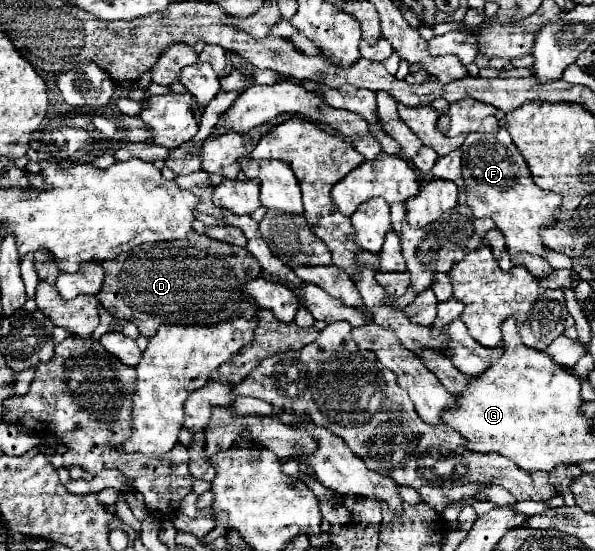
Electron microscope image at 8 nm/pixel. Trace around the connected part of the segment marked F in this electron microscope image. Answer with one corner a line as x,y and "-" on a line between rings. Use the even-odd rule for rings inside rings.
501,128
499,132
493,132
493,134
467,134
465,142
463,142
463,180
465,180
465,188
467,188
467,204
471,208
471,212
477,216
477,218
491,218
495,222
495,226
505,234
507,238
507,250
509,254
537,254
537,256
543,256
543,254
549,254
553,250
549,250
539,232
541,228
545,226
553,226
557,222
555,218
555,212
561,212
561,196
555,194
555,192
547,192
547,190
541,190
533,176
531,176
531,170
527,168
527,162
523,160
521,152
515,148
509,132
505,128

